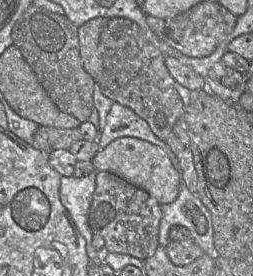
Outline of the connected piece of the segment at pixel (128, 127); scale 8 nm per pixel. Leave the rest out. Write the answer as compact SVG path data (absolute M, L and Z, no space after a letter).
M115 102L107 115L98 145L100 149L103 149L113 140L125 136L139 138L159 147L170 159L175 169L181 173L179 161L167 143L159 139L152 132L148 123L132 109Z

